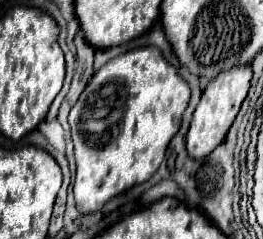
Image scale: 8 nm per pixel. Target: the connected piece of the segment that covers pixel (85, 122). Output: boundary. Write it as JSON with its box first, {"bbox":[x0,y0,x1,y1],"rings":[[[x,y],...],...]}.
{"bbox":[69,46,189,214],"rings":[[[155,46],[129,50],[107,62],[103,68],[99,68],[69,114],[71,140],[75,144],[75,162],[77,162],[77,178],[73,186],[73,196],[77,202],[75,208],[81,214],[93,214],[101,210],[119,192],[125,192],[149,180],[157,172],[169,140],[177,134],[187,104],[189,104],[187,82],[177,74],[177,70],[163,58],[161,50]]]}

